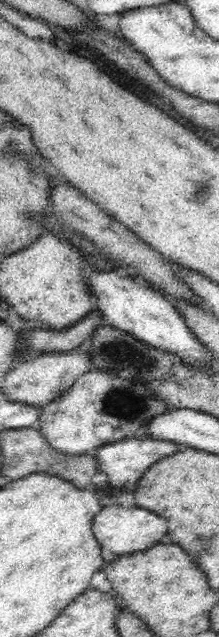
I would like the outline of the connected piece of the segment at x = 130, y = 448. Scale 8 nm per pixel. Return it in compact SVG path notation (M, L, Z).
M140 432L130 438L100 445L93 454L96 457L97 471L108 475L106 483L120 488L124 487L124 484L128 481L136 483L153 462L162 457L168 457L169 454L176 453L179 449L181 447L176 442L153 440L150 436L143 435L143 432Z

